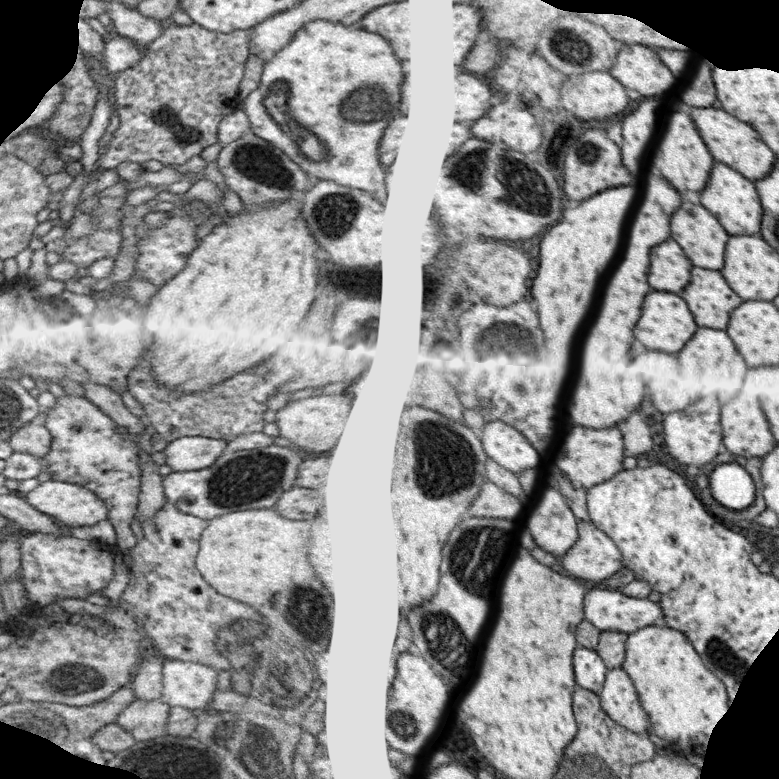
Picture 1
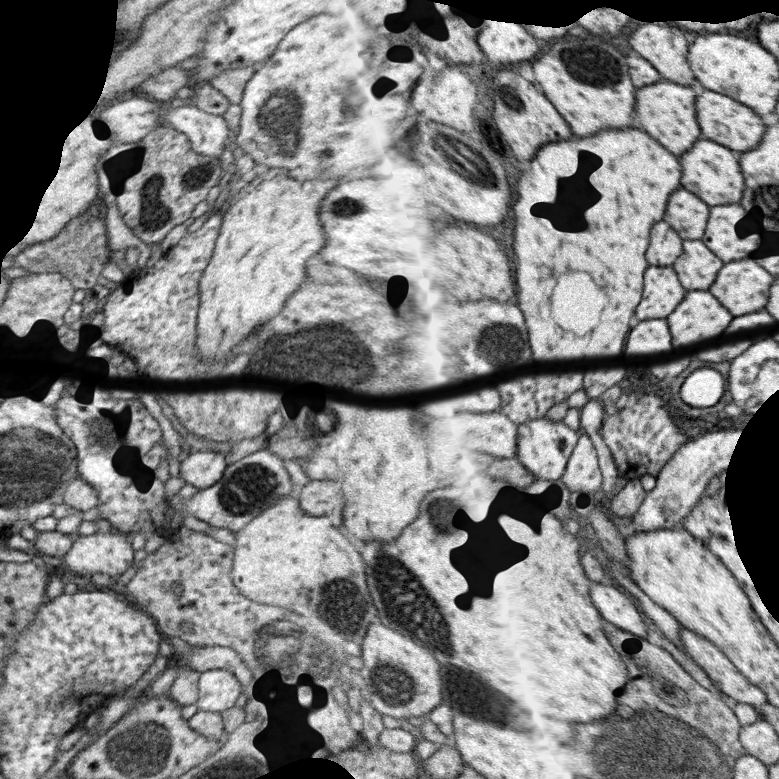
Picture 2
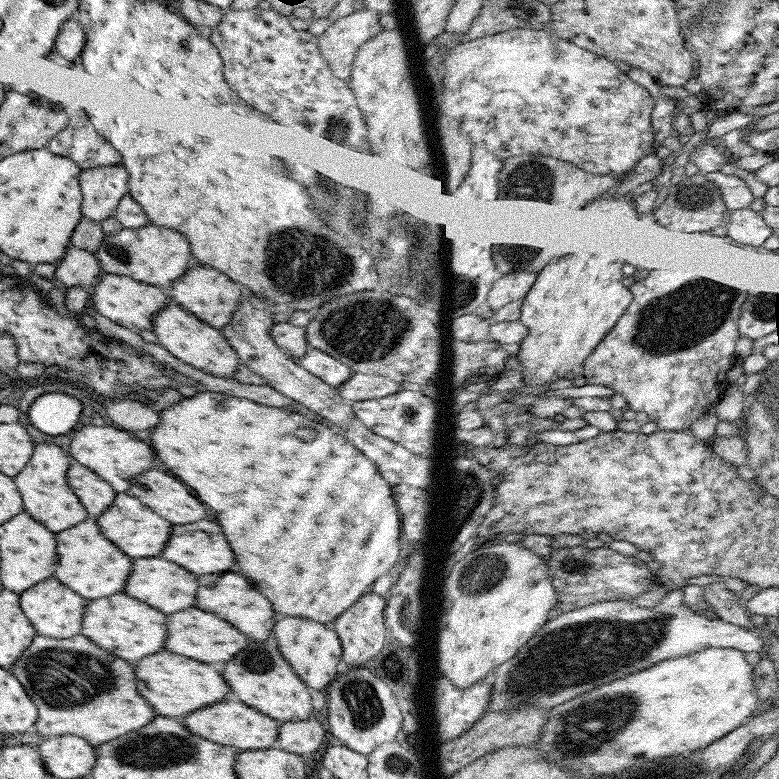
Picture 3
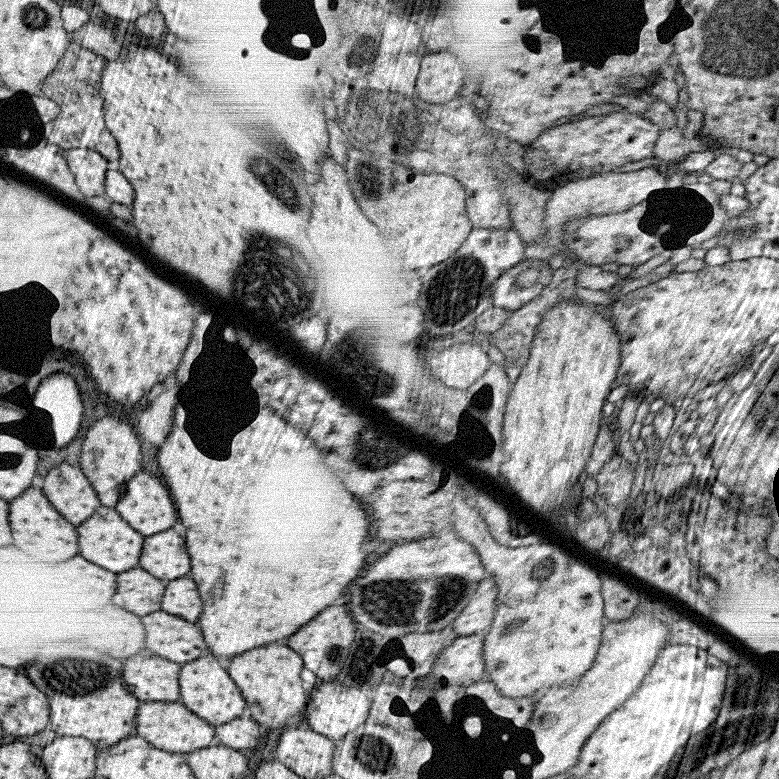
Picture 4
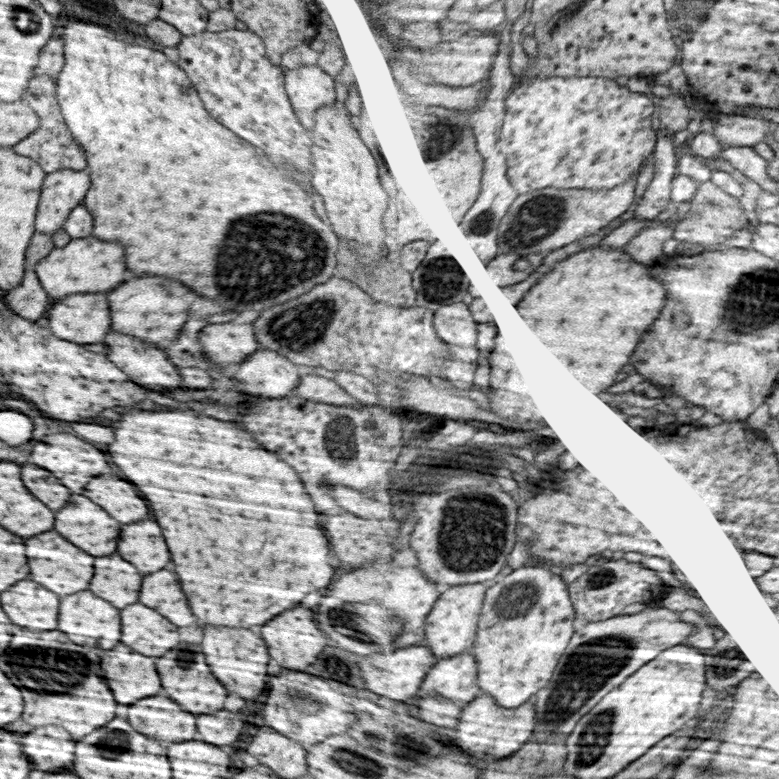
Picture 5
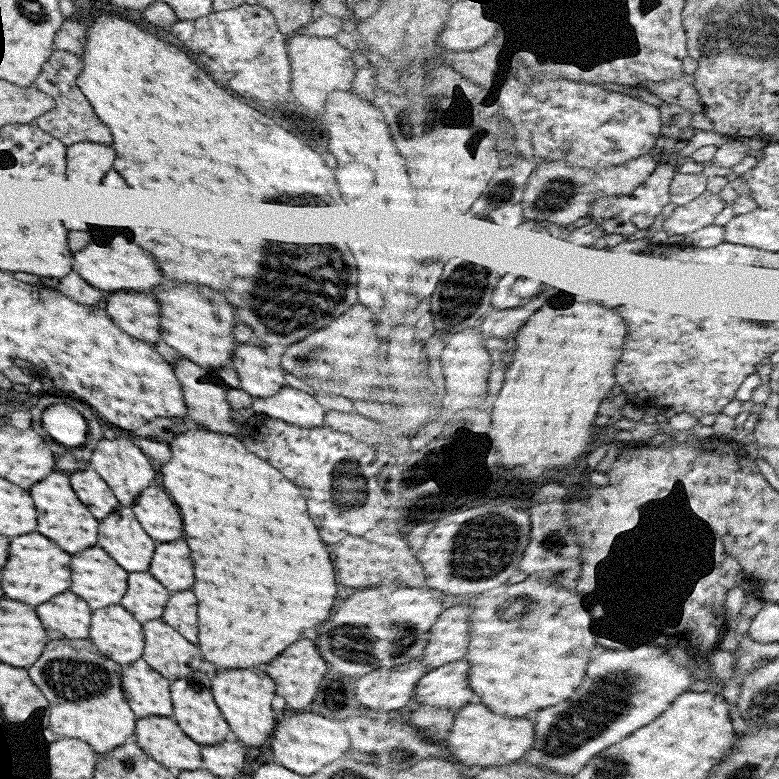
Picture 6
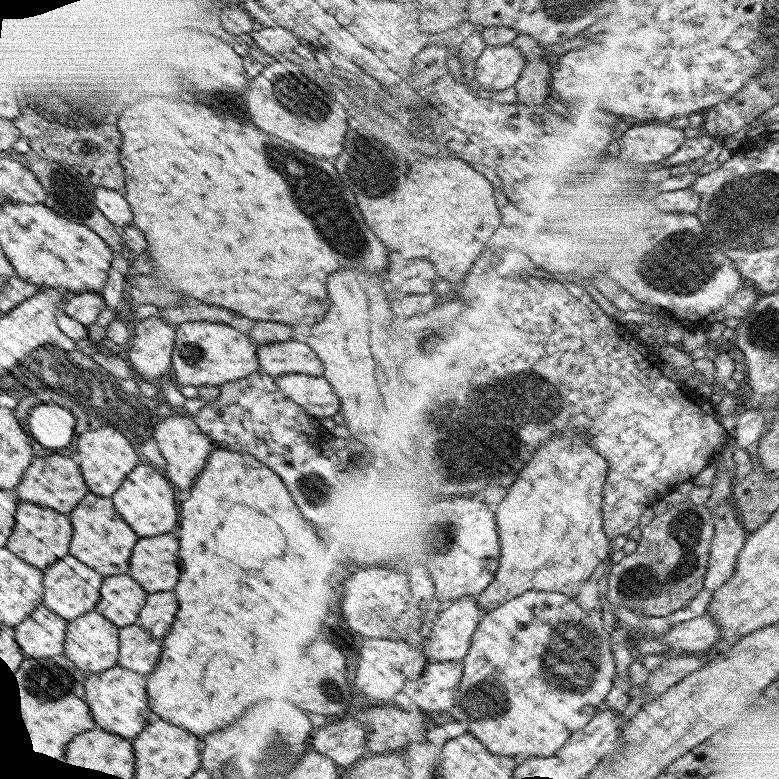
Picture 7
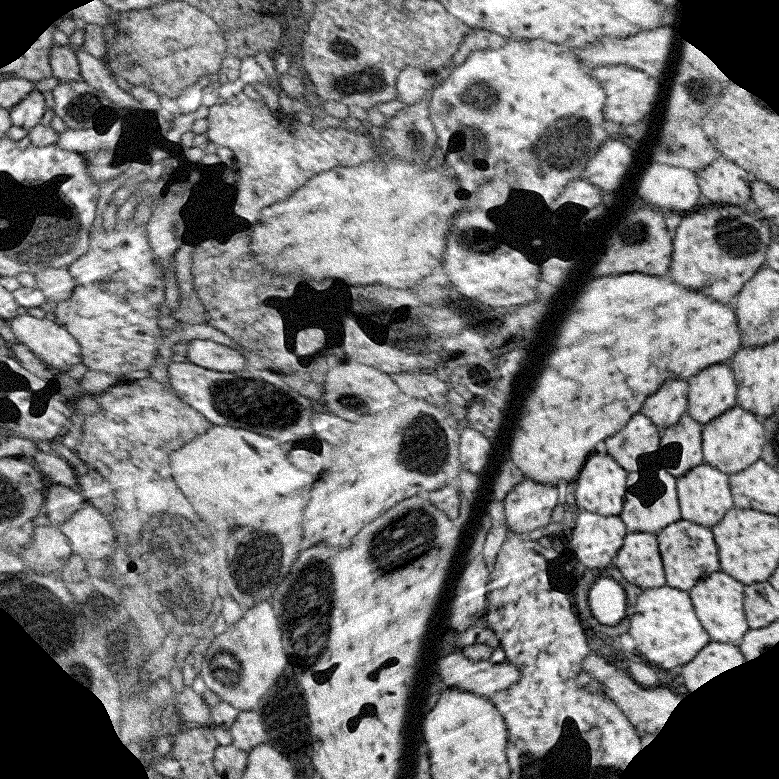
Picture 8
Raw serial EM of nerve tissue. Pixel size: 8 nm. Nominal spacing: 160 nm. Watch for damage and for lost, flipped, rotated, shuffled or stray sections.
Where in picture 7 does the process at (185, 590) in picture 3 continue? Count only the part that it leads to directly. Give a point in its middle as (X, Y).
(121, 599)

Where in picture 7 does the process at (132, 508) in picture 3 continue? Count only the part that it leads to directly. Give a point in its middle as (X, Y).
(101, 540)

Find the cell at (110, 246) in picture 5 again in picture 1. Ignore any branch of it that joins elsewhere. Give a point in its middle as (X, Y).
(608, 609)

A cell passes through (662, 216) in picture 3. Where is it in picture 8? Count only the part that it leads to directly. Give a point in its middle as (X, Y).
(54, 282)

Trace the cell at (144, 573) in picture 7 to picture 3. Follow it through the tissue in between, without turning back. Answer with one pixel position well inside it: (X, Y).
(198, 549)

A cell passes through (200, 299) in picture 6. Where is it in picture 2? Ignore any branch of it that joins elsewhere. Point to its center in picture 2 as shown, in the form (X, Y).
(551, 451)

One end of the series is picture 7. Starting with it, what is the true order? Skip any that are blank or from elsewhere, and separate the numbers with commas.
7, 2, 8, 1, 4, 6, 5, 3

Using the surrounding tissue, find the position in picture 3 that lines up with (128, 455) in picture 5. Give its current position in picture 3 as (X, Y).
(182, 453)

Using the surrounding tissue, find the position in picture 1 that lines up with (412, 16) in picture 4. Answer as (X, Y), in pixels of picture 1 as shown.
(201, 752)

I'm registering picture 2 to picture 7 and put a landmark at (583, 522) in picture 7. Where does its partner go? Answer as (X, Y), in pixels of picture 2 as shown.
(237, 223)

